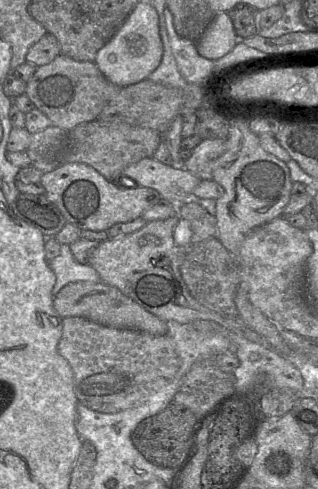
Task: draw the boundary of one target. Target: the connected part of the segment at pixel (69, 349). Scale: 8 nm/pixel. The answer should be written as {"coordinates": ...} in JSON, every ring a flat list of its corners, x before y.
{"coordinates":[[83,317,62,318,62,334,57,349,59,354,67,360,73,371,73,388,78,403,81,403,87,408,100,413,117,413,122,410,140,406,146,402,153,394,155,394,158,390,170,382,179,368,179,357,174,348,173,341,168,334,163,336,154,336,138,330,114,328,101,325]]}

